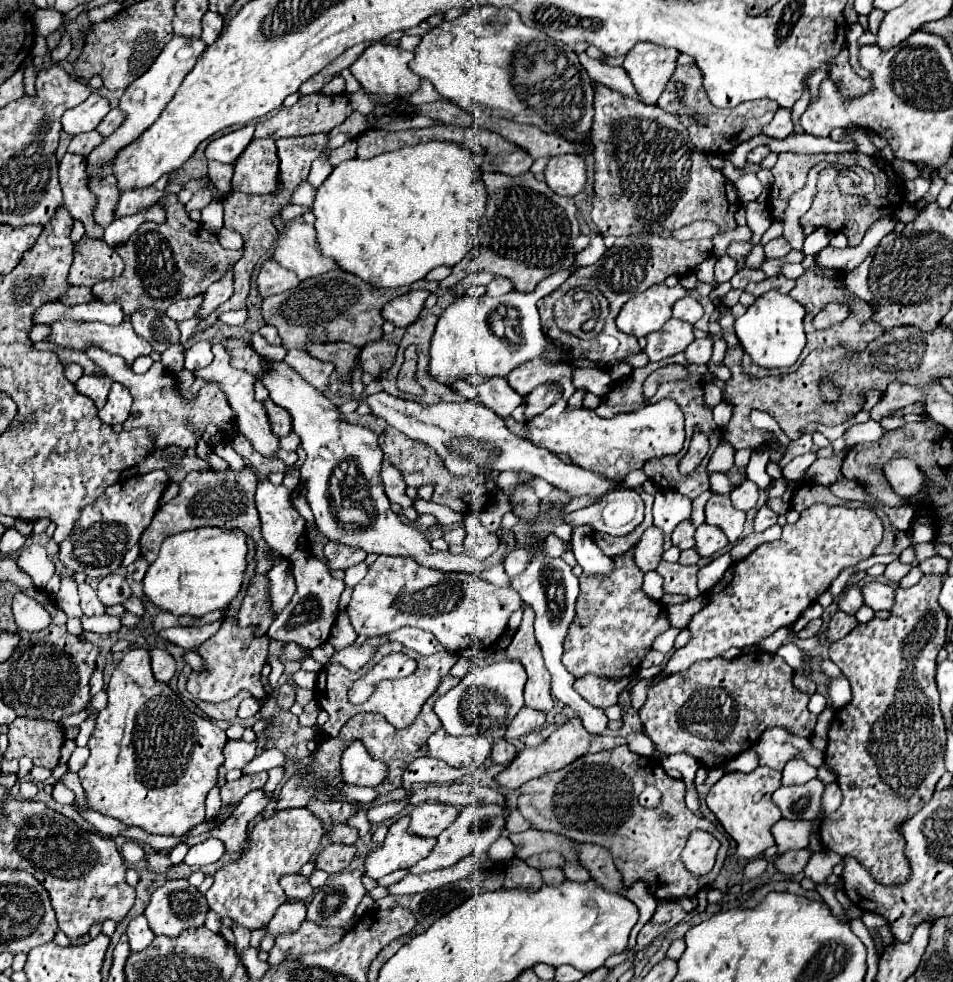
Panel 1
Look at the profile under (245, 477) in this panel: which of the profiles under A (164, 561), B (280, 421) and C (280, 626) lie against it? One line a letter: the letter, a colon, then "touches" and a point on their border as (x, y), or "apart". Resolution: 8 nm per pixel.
A: touches (194, 529)
B: apart
C: touches (259, 515)

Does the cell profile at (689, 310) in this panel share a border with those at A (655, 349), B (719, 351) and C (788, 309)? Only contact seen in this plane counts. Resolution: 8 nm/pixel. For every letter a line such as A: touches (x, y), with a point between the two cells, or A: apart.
A: touches (683, 320)
B: apart
C: apart

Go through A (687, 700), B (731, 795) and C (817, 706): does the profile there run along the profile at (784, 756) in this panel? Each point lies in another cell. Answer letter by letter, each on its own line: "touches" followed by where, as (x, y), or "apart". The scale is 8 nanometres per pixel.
A: touches (784, 727)
B: touches (770, 767)
C: apart

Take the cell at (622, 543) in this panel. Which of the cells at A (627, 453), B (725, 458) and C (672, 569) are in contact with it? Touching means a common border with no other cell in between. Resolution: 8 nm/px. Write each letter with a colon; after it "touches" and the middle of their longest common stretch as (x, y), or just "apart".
A: apart
B: apart
C: apart

